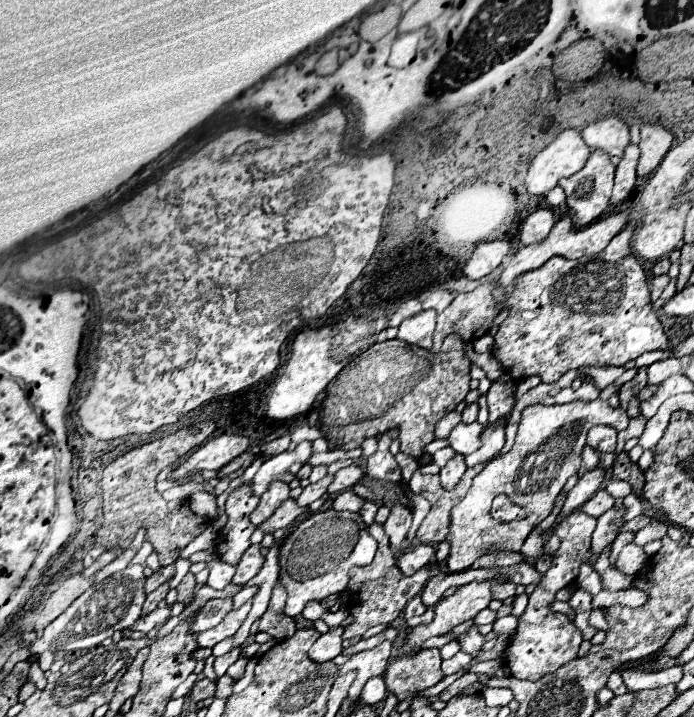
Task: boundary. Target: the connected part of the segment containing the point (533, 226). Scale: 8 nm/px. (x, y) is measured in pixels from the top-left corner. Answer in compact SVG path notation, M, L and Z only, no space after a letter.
M540 208L536 212L532 212L522 226L522 234L520 234L520 242L524 246L534 244L534 242L542 242L550 230L554 226L554 214L550 208Z

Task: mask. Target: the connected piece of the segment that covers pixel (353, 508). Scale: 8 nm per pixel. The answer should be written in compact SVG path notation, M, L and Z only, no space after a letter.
M346 490L346 492L340 492L334 502L332 502L332 510L350 510L350 512L358 512L362 508L364 500L360 496L356 496L352 490Z

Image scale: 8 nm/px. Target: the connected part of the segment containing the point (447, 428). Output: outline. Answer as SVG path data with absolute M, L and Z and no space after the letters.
M450 412L446 418L440 420L440 424L436 424L436 436L440 432L440 436L448 436L452 432L452 428L462 420L460 412Z

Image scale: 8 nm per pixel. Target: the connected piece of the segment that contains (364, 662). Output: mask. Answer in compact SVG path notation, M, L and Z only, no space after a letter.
M382 642L380 646L372 648L372 650L364 650L354 654L342 668L340 672L348 672L348 670L356 670L358 676L354 680L354 684L350 686L350 698L358 698L366 680L372 676L382 676L388 664L388 658L392 654L392 642Z

